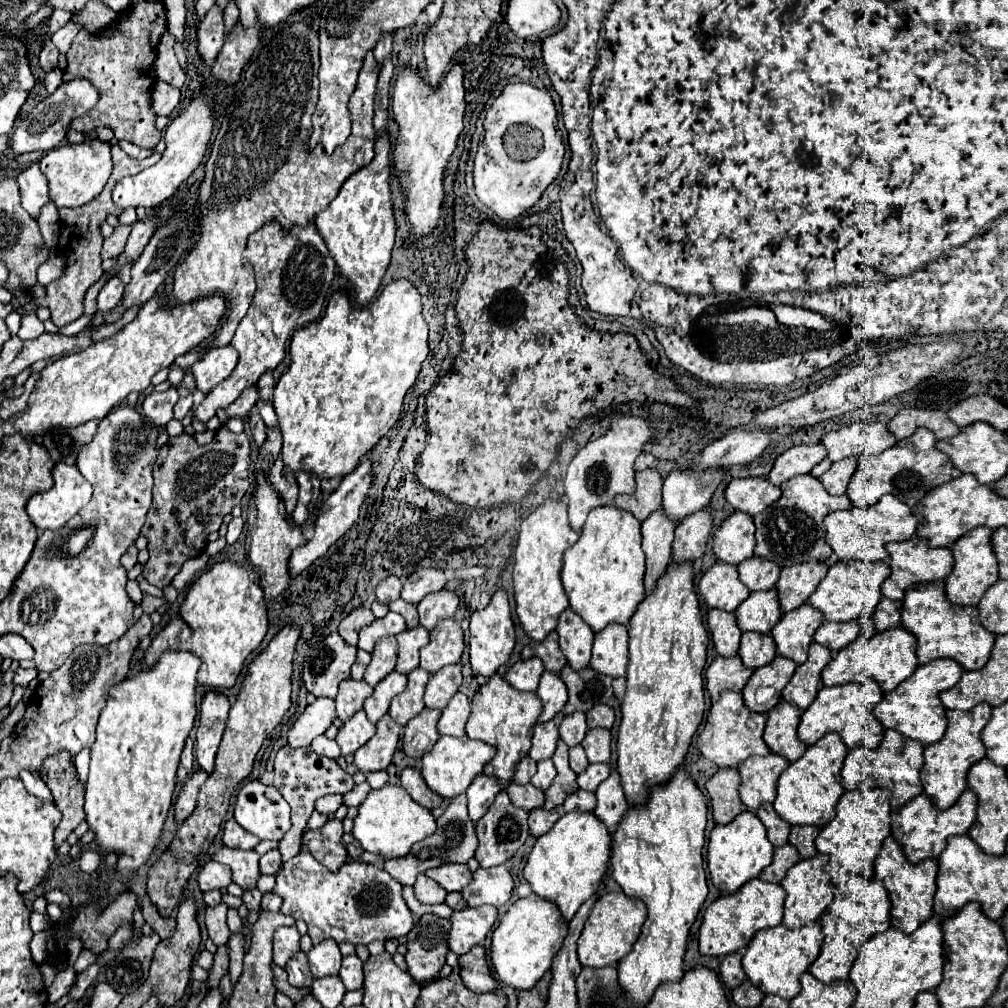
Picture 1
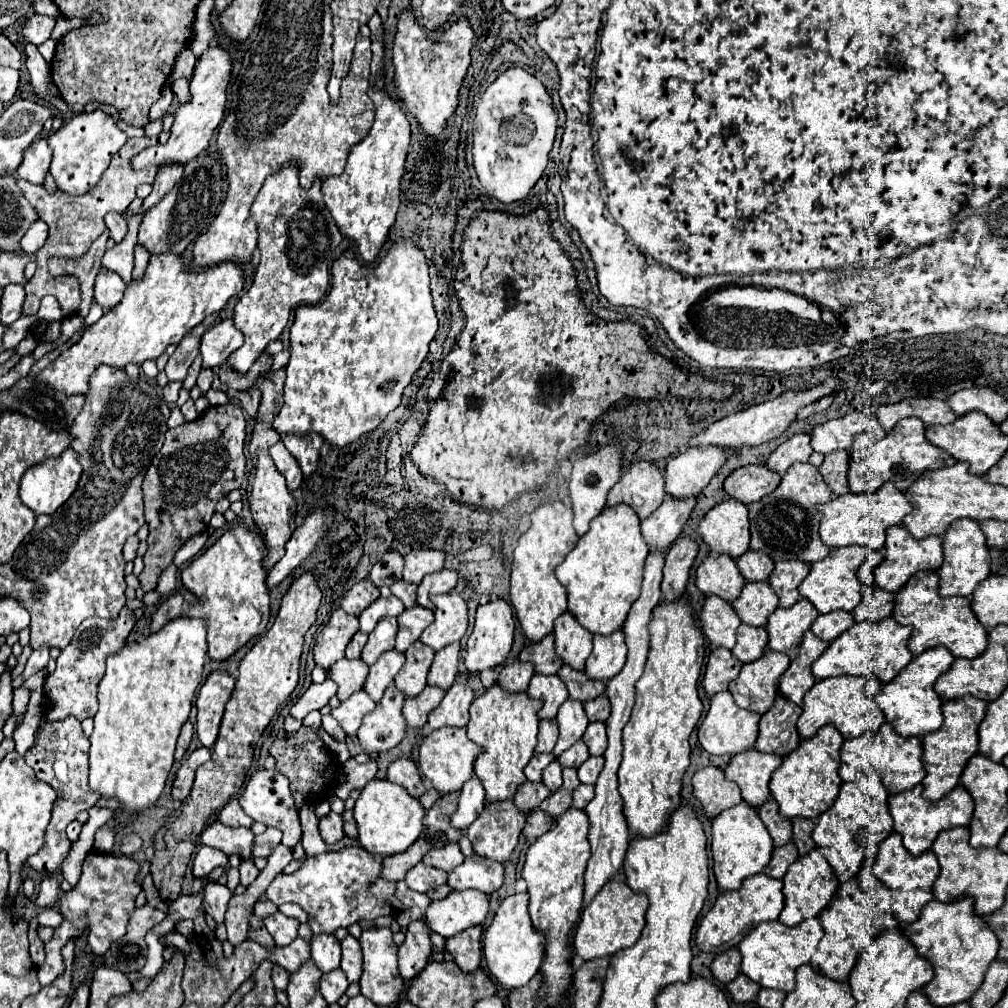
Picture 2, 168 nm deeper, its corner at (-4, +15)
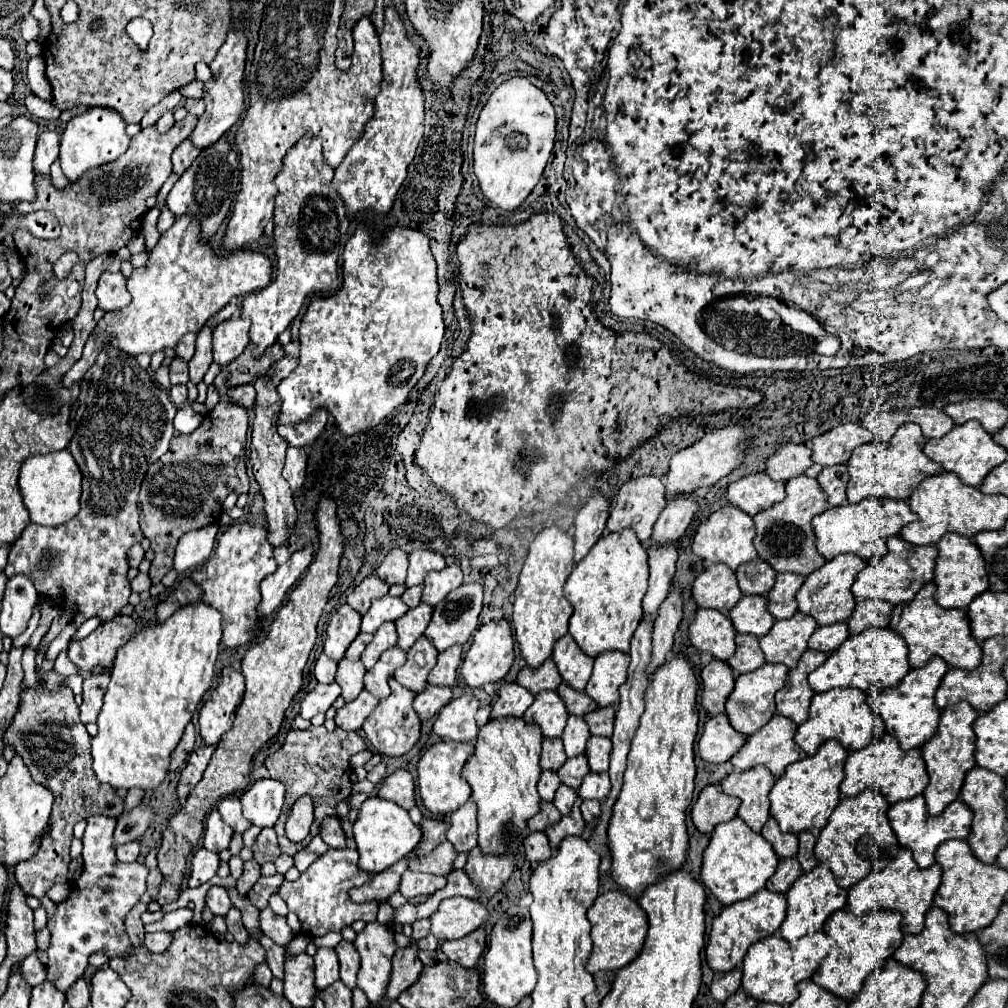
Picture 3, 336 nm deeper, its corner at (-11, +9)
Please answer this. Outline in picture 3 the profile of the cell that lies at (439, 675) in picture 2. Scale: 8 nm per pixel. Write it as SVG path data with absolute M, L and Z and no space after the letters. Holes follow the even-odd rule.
M452 645L446 651L438 653L438 661L428 675L428 683L452 687L460 663L462 663L462 645Z

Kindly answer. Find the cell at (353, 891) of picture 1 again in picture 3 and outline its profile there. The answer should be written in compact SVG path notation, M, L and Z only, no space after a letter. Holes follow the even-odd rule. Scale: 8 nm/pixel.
M328 849L296 881L282 883L278 895L282 895L288 909L298 915L304 935L318 937L328 931L342 931L344 927L352 925L356 919L362 919L366 923L376 921L378 903L358 905L348 899L348 889L360 887L370 879L370 875L364 875L364 871L356 867L356 863L358 855L354 849Z

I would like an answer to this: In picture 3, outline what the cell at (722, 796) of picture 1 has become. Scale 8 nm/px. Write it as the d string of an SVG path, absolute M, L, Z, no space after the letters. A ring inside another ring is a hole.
M708 785L702 789L698 801L694 803L690 817L696 831L710 835L718 823L730 821L736 817L740 799L724 795L718 785Z

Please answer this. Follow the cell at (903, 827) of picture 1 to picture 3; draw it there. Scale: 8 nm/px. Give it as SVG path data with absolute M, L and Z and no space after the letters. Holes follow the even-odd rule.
M922 795L912 797L910 801L900 801L890 805L888 809L888 819L890 825L898 837L898 843L906 849L912 851L914 861L918 863L920 869L934 865L934 851L940 843L948 841L948 839L966 839L970 835L970 825L972 825L972 811L966 807L964 801L956 799L954 803L950 803L946 807L946 811L938 817L930 815L926 809L926 801Z

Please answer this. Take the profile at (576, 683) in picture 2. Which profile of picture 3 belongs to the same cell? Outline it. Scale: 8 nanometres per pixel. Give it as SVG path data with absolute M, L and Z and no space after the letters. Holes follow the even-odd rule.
M562 683L556 693L560 695L560 699L564 701L566 709L570 715L578 715L584 717L586 713L596 709L596 703L592 703L592 699L588 699L586 695L582 695L582 691L572 691L572 687L568 687L566 683Z

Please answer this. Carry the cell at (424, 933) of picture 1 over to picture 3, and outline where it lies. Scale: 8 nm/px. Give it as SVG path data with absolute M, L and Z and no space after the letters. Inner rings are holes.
M414 947L398 949L392 957L392 975L386 987L386 999L394 1001L402 991L406 991L420 975L422 961L418 959L418 951Z

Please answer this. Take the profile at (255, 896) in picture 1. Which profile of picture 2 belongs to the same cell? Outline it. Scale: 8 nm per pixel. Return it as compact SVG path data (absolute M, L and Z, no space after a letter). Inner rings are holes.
M243 859L241 861L241 867L239 867L239 873L241 873L241 885L247 887L247 885L251 885L257 879L259 869L255 867L253 859Z

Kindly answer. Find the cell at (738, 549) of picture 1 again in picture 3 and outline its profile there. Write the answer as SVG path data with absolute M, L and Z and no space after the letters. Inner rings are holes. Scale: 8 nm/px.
M726 505L718 511L710 513L698 525L696 535L692 539L692 553L706 563L724 563L726 567L736 571L742 563L748 563L758 557L758 553L754 549L754 535L756 535L754 519L748 513L744 513L732 505Z

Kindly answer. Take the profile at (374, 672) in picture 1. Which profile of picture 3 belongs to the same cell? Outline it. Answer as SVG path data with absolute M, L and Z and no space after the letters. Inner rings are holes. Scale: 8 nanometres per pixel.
M388 621L388 623L382 623L380 627L378 627L378 631L374 633L374 639L370 641L370 645L364 649L364 653L362 653L362 663L364 663L364 667L366 669L370 669L370 667L374 667L374 663L378 661L378 657L386 651L386 649L390 649L390 647L394 647L396 645L396 639L398 639L398 635L396 635L396 625L392 623L392 621Z

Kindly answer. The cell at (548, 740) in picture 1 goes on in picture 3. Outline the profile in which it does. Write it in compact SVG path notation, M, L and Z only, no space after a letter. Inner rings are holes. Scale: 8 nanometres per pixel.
M544 739L542 741L542 759L540 759L540 767L542 771L550 769L556 771L558 767L562 767L566 761L566 753L562 749L562 739Z

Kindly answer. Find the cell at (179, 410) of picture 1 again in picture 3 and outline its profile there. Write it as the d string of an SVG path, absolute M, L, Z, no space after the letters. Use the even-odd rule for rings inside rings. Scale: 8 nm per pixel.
M204 325L196 339L196 353L188 363L190 381L200 383L204 373L208 371L210 363L212 363L212 329L210 329L210 325Z

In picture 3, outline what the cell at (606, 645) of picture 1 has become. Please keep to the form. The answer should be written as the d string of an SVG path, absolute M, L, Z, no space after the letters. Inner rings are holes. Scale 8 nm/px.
M606 651L594 661L594 673L584 689L584 693L596 701L598 707L610 707L620 701L618 687L626 681L630 659L620 651Z

